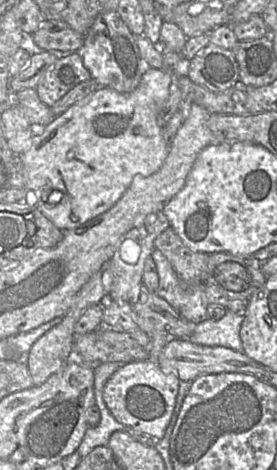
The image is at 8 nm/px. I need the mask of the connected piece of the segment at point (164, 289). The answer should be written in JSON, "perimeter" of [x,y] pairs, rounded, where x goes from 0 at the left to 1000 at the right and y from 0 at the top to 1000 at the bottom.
{"perimeter":[[[567,530],[545,549],[560,557],[574,606],[563,626],[675,681],[718,689],[751,679],[740,604],[661,604],[606,551]]]}

